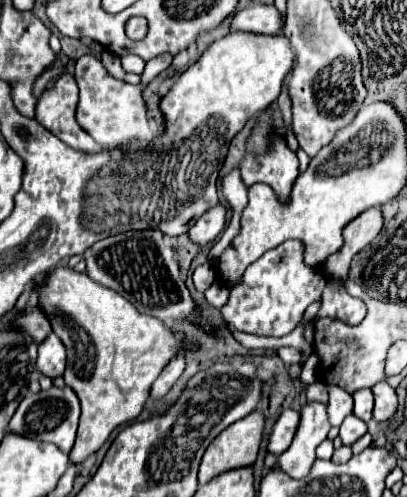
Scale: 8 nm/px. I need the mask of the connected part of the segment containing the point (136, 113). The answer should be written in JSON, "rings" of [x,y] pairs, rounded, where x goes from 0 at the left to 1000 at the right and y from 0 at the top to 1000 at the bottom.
{"rings":[[[206,113],[187,121],[182,145],[197,201],[187,217],[187,241],[201,262],[211,262],[251,298],[314,298],[319,306],[369,294],[378,266],[359,241],[359,217],[339,173],[285,161],[260,145],[260,137],[231,121],[231,113]]]}

